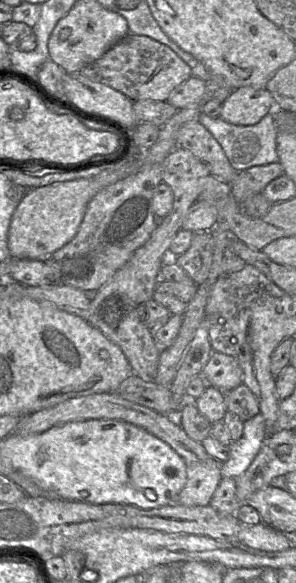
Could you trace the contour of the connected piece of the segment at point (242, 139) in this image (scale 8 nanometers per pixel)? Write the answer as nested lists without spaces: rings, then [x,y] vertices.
[[[275,111],[262,118],[262,120],[251,126],[238,126],[230,124],[220,117],[211,118],[203,112],[199,114],[198,121],[203,125],[219,143],[231,166],[241,172],[251,167],[264,166],[277,163],[277,125]]]

